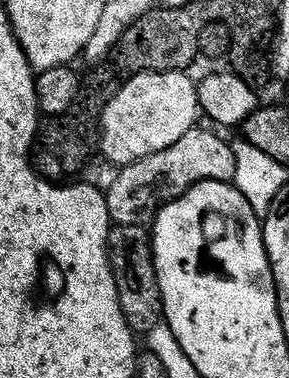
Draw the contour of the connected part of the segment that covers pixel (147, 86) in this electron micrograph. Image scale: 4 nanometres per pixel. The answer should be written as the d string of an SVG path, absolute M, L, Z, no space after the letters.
M185 71L177 72L135 72L127 75L126 81L118 87L114 95L104 106L102 111L102 123L98 138L98 148L114 166L131 164L144 154L152 154L156 150L164 150L164 146L172 146L176 138L188 134L190 128L195 127L200 120L198 107L198 91L195 81L186 77Z

